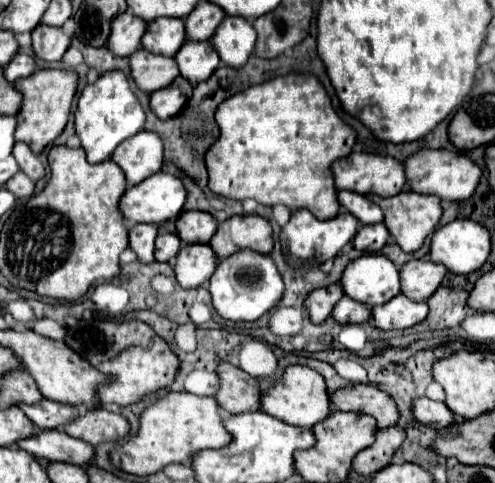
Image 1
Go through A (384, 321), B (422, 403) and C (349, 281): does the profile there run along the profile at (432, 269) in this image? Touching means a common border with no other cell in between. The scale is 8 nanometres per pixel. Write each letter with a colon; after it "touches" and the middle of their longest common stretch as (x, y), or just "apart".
A: touches (412, 299)
B: apart
C: touches (399, 280)

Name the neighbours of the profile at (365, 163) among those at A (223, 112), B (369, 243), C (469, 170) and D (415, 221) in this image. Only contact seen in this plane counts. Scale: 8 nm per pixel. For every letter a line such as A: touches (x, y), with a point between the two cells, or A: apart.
A: touches (333, 172)
B: apart
C: touches (406, 175)
D: touches (387, 196)

